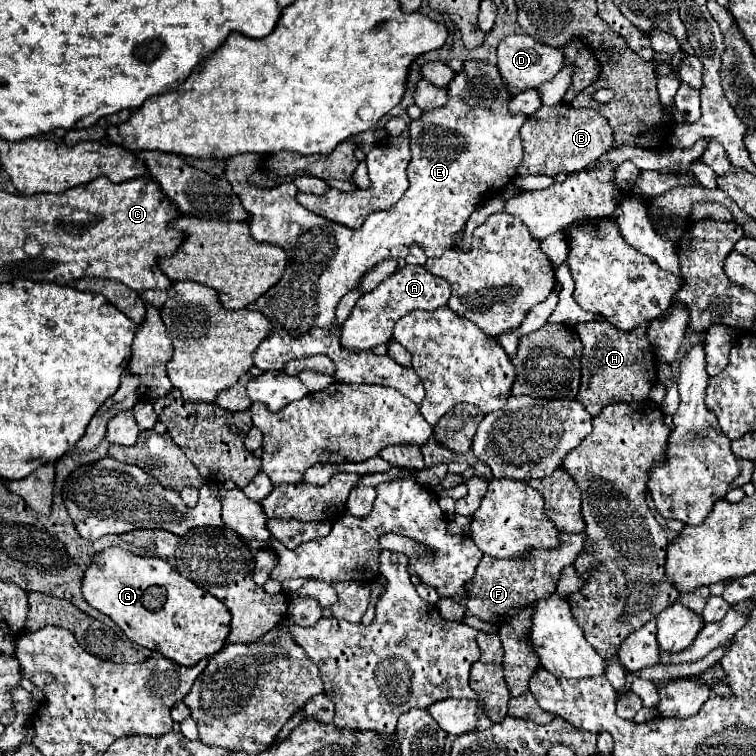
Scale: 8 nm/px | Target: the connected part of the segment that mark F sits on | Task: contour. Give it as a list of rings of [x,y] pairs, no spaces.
[[[561,533],[559,545],[555,549],[531,549],[519,559],[495,559],[483,555],[475,575],[465,585],[465,595],[453,595],[453,599],[465,607],[465,615],[473,615],[493,627],[505,625],[517,611],[533,605],[539,599],[547,599],[555,593],[557,579],[563,567],[571,565],[575,557],[583,551],[583,535]]]

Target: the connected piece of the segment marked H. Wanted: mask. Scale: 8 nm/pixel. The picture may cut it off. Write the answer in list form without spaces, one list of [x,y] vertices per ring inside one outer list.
[[[605,319],[595,323],[579,323],[577,335],[583,343],[581,355],[581,385],[577,393],[577,401],[587,409],[591,417],[597,417],[603,407],[611,403],[633,403],[647,399],[651,387],[657,383],[657,369],[655,369],[655,351],[651,343],[645,339],[645,327],[635,329],[631,333],[623,333],[615,329]]]

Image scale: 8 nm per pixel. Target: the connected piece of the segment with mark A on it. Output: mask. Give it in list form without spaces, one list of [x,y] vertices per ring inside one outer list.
[[[405,265],[403,269],[397,269],[393,275],[389,275],[383,283],[379,283],[373,291],[365,293],[357,301],[349,319],[343,323],[341,341],[345,347],[357,349],[357,351],[387,343],[393,335],[393,325],[397,319],[401,319],[403,315],[415,309],[431,311],[441,305],[447,305],[449,295],[451,295],[451,285],[443,277],[429,273],[421,265]]]

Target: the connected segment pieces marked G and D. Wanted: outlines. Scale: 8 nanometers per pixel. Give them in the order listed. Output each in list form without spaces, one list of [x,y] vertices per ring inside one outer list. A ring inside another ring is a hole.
[[[119,547],[95,555],[83,579],[83,597],[91,607],[109,615],[133,643],[185,667],[219,653],[231,631],[231,613],[225,603],[181,577],[167,561],[139,557]]]
[[[511,35],[505,37],[499,47],[497,47],[497,67],[503,75],[503,79],[507,81],[507,87],[511,89],[513,95],[525,91],[525,89],[535,89],[541,83],[553,79],[561,67],[563,67],[563,51],[543,45],[535,39],[531,39],[529,35]]]

